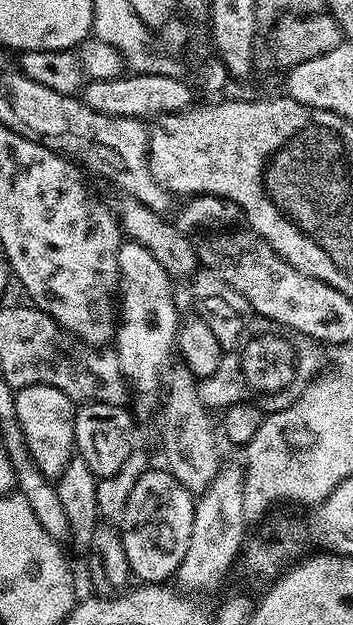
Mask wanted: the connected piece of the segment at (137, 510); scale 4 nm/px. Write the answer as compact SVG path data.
M151 468L144 472L144 476L140 476L140 480L136 480L136 488L132 488L132 496L128 496L128 508L124 508L124 516L120 523L120 533L122 536L122 543L124 544L124 556L128 556L128 564L130 565L130 573L139 583L142 584L162 584L167 581L166 577L171 577L172 574L172 562L170 566L170 538L178 538L178 540L184 540L188 536L192 536L192 524L194 523L194 503L196 501L195 495L192 495L181 486L170 471L165 468Z

